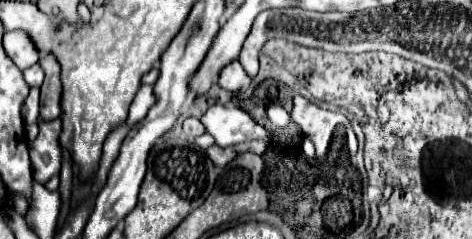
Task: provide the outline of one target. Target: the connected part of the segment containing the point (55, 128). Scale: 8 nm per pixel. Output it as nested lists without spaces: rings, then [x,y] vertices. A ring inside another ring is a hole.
[[[56,118],[48,122],[38,122],[38,126],[40,134],[36,136],[36,140],[30,142],[30,160],[32,160],[34,178],[40,180],[40,184],[46,184],[54,174],[60,172],[62,120]]]

